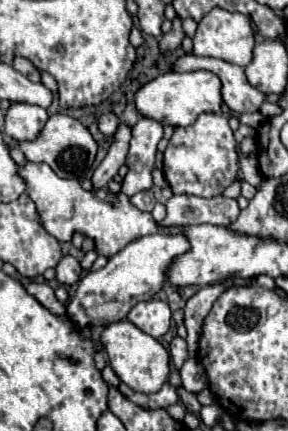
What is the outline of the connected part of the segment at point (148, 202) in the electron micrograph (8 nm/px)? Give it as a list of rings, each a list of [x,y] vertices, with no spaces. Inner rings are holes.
[[[148,189],[148,191],[140,191],[140,193],[132,195],[132,197],[130,197],[130,203],[132,203],[134,207],[138,207],[140,211],[152,211],[156,199],[154,199],[154,193]]]

